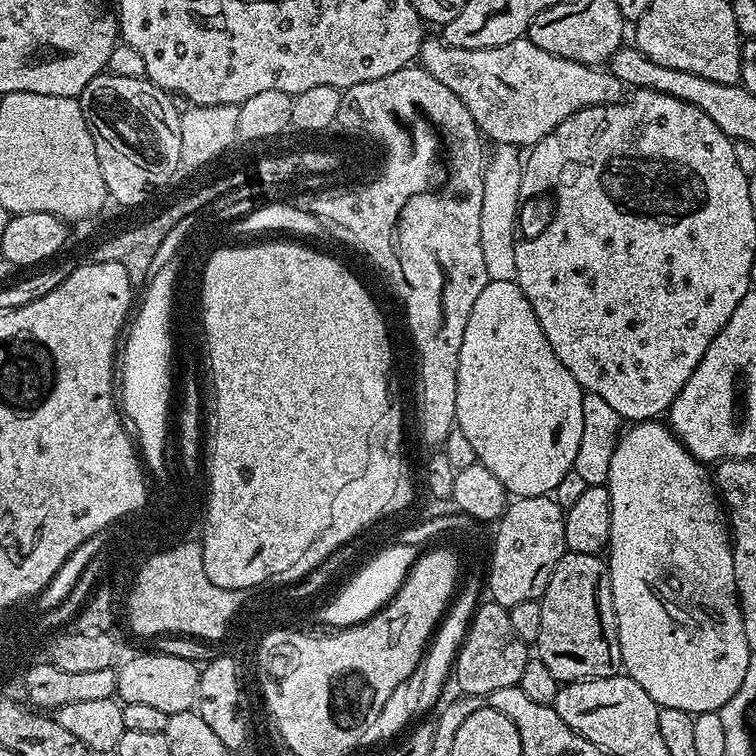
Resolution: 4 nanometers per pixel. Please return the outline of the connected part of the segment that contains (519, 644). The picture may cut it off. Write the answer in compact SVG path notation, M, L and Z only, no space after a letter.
M484 602L479 605L468 623L468 631L456 655L454 678L456 676L456 684L463 695L487 698L494 694L494 690L506 690L506 686L519 685L522 669L529 658L529 645L518 638L518 634L514 634L508 609Z

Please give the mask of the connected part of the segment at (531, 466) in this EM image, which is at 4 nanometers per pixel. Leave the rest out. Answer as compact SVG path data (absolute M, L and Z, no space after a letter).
M489 280L487 286L474 301L474 310L470 314L470 322L466 322L466 334L462 334L462 350L458 354L458 398L456 399L456 427L466 434L470 446L474 446L479 464L486 466L498 482L502 482L505 492L513 497L547 496L555 493L555 488L570 476L574 466L574 458L578 454L578 442L582 442L582 398L585 391L580 383L562 366L558 354L550 346L526 294L522 294L515 280Z

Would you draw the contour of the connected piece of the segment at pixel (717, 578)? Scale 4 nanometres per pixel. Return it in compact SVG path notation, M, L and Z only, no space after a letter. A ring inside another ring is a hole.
M659 419L642 420L631 425L632 428L623 433L616 441L614 458L610 458L610 474L606 485L610 494L610 538L606 549L606 559L610 570L610 586L614 598L614 614L616 615L616 629L620 643L620 663L623 671L660 708L677 708L690 713L719 712L730 698L742 686L742 678L746 678L746 666L754 658L754 653L746 642L746 626L740 609L740 598L736 594L736 579L734 578L734 558L732 557L732 542L730 524L726 519L725 509L722 507L718 489L710 475L709 469L684 449L683 442L676 437L675 432L667 423Z

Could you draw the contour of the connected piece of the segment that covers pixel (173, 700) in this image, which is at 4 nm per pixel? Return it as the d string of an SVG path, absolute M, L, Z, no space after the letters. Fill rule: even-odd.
M148 652L145 656L136 656L133 660L126 661L124 665L119 665L116 674L116 696L124 704L143 702L155 706L157 710L166 710L170 717L179 712L189 711L195 705L199 681L200 668L194 661L187 660L184 656L167 656L164 652Z

